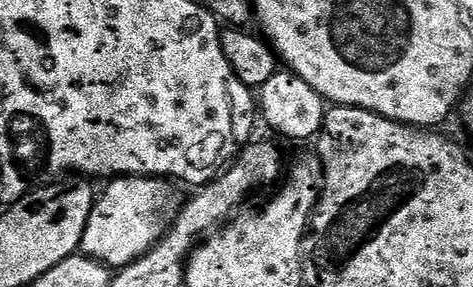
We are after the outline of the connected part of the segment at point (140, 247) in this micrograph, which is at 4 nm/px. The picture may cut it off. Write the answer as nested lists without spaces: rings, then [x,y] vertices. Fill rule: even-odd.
[[[122,176],[109,184],[112,185],[101,196],[99,193],[92,205],[79,251],[108,265],[109,269],[119,270],[152,250],[173,223],[178,203],[176,204],[176,192],[171,188],[173,185],[164,178]]]

